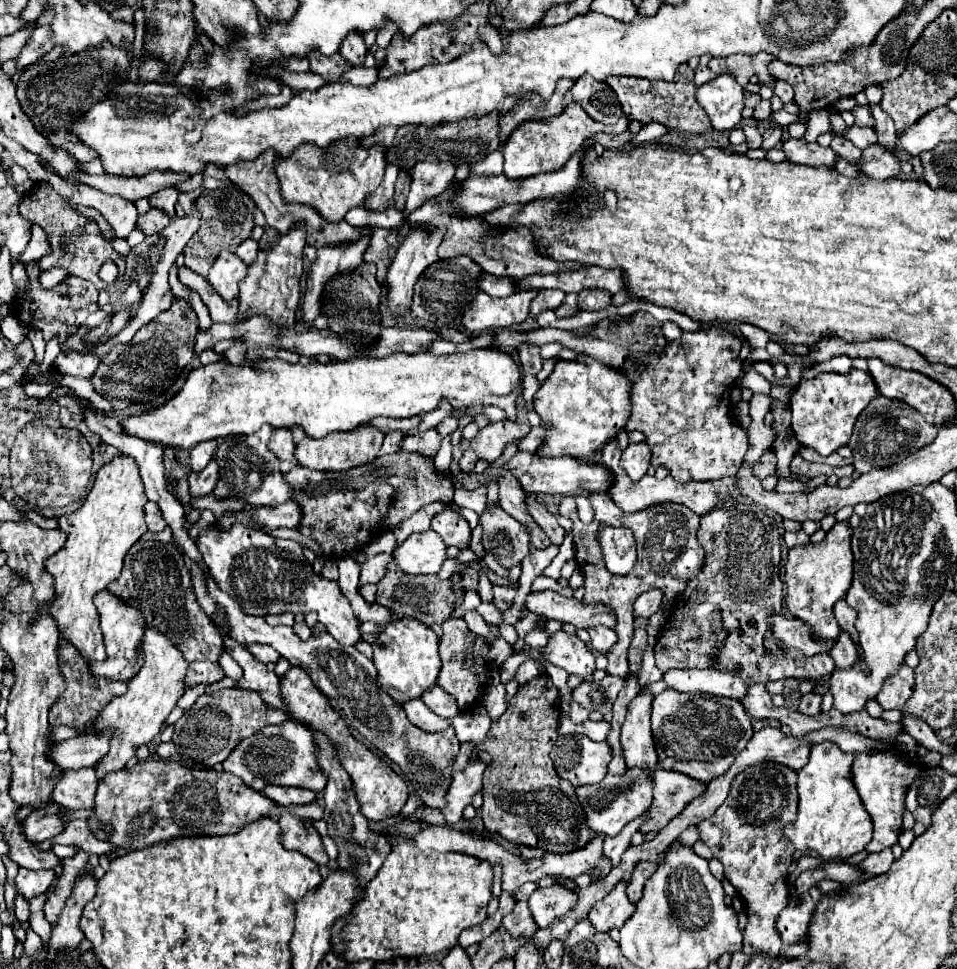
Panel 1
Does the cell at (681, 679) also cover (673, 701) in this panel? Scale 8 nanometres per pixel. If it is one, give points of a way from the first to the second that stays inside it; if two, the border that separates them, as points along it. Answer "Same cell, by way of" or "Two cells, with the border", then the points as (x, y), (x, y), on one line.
Two cells, with the border (668, 688), (673, 688), (674, 690), (683, 693), (701, 692), (719, 697), (728, 697), (740, 701)

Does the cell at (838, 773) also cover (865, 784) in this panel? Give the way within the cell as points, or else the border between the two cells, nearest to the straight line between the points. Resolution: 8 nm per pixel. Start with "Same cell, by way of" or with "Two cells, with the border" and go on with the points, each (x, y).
Two cells, with the border (855, 752), (855, 760), (851, 767), (850, 778), (853, 780), (864, 808), (873, 822), (872, 839), (866, 846), (866, 849)

